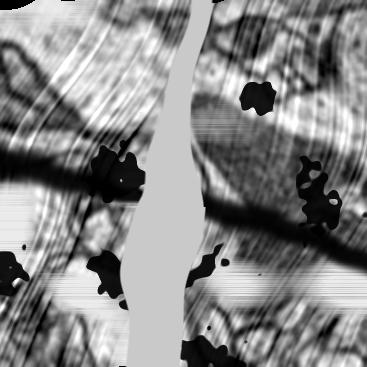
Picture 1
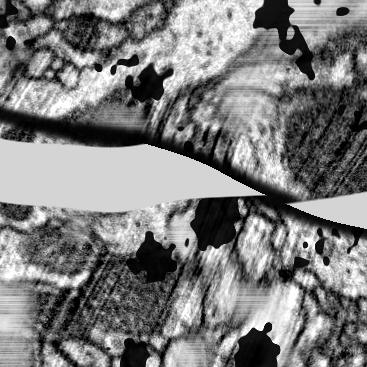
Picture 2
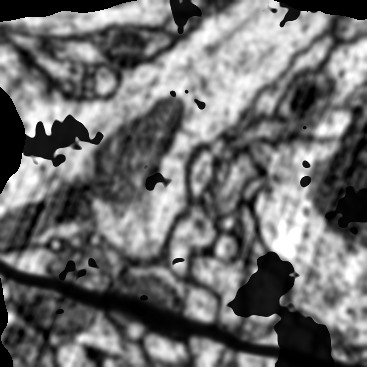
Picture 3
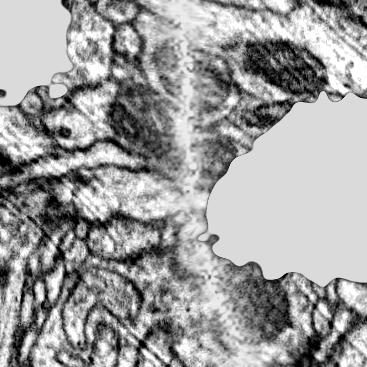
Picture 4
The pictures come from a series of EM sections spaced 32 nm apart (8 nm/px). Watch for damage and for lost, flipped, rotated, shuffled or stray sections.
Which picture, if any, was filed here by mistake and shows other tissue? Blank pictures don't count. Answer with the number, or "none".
4

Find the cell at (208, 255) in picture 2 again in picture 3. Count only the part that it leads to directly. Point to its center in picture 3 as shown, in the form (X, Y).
(227, 279)

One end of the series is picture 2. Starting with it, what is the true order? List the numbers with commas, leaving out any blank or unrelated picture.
2, 1, 3

